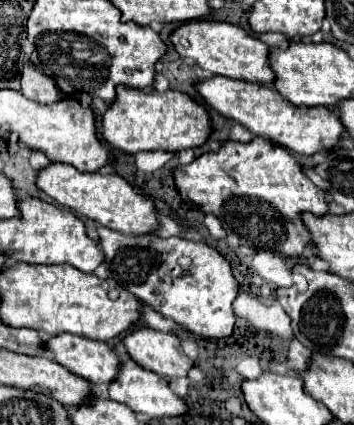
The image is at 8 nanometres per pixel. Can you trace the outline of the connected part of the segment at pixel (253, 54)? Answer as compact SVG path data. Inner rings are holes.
M192 21L186 25L180 25L170 41L174 43L180 57L194 59L202 69L212 71L214 75L238 79L238 81L250 81L250 83L274 83L274 71L268 63L270 47L262 43L258 37L248 35L242 27L220 23L220 21Z

